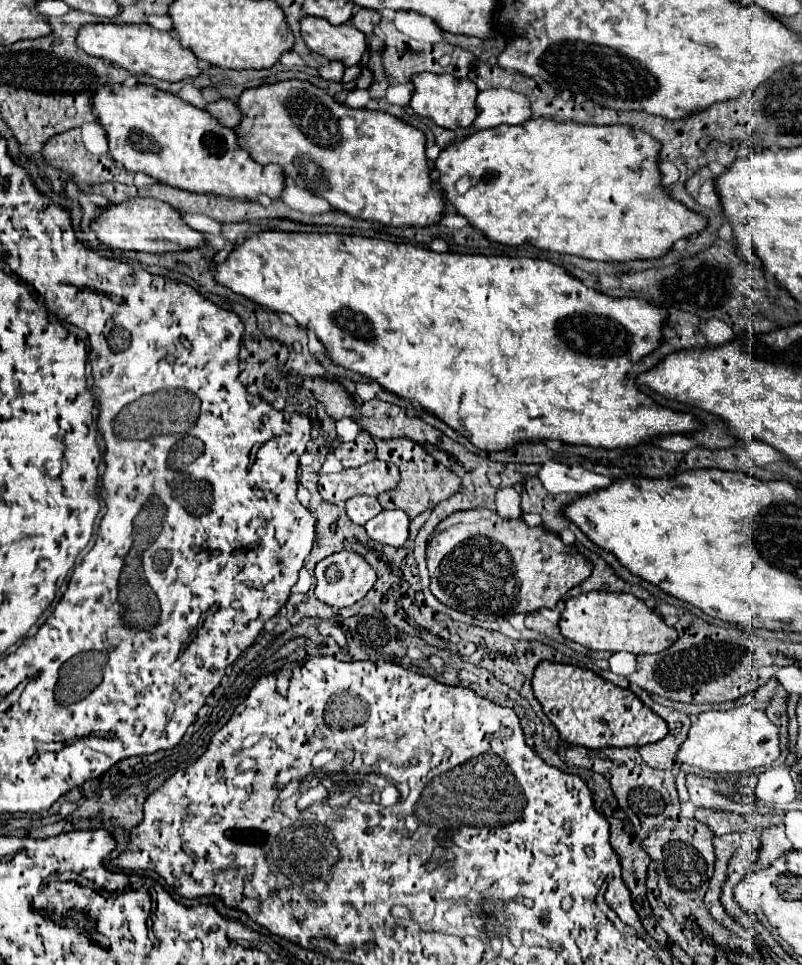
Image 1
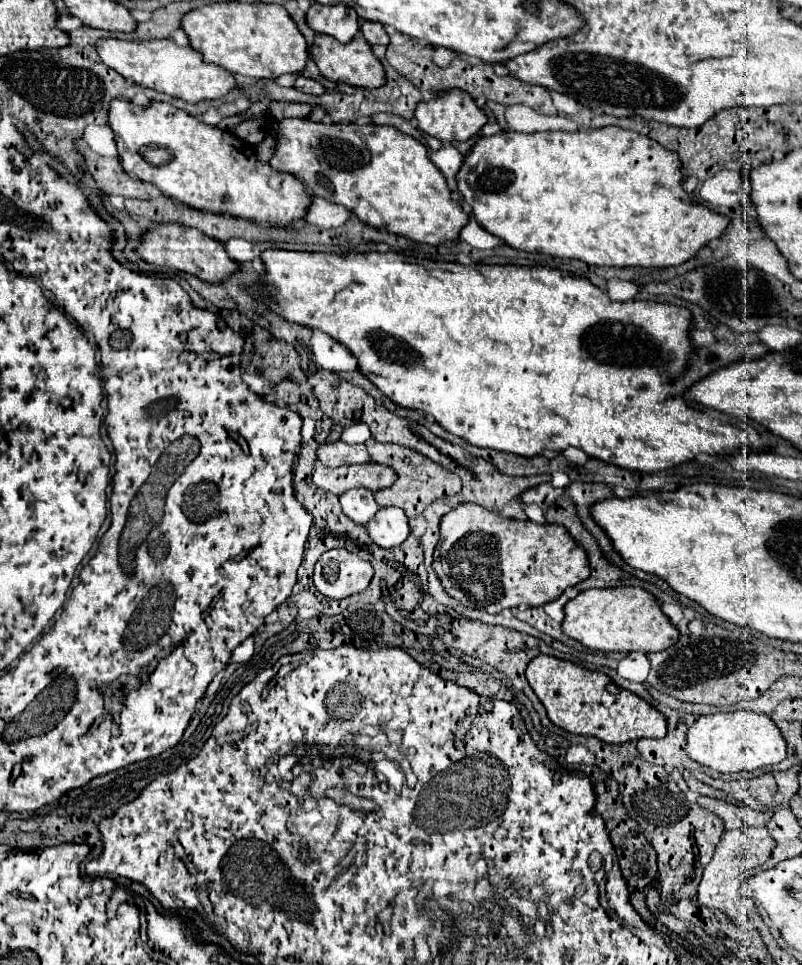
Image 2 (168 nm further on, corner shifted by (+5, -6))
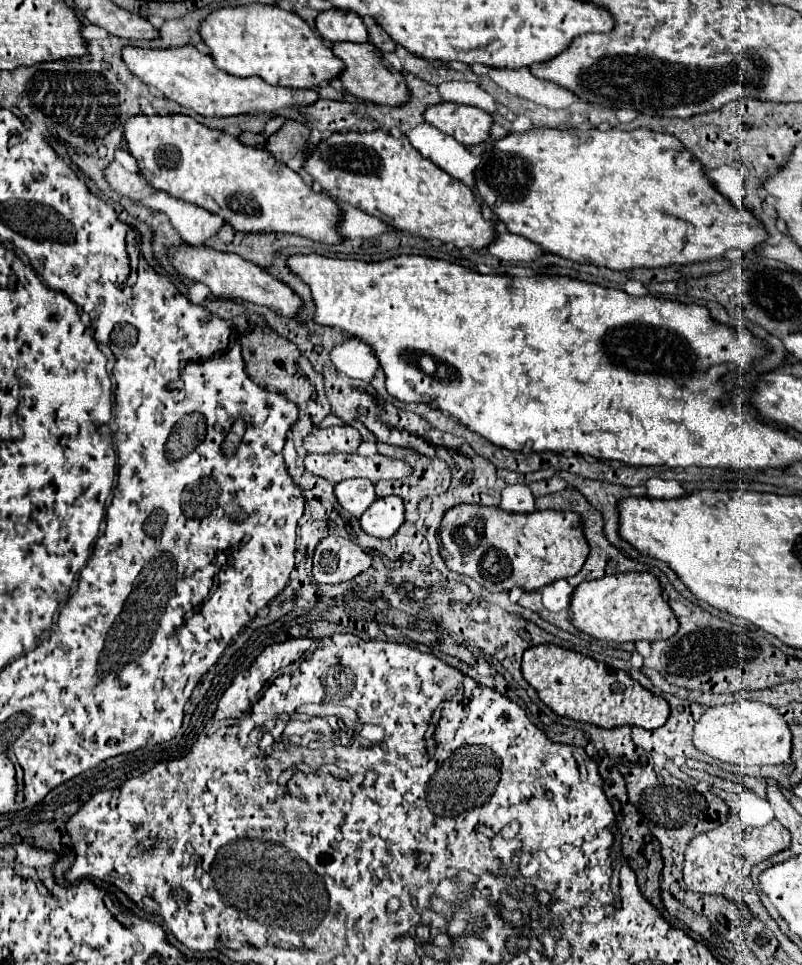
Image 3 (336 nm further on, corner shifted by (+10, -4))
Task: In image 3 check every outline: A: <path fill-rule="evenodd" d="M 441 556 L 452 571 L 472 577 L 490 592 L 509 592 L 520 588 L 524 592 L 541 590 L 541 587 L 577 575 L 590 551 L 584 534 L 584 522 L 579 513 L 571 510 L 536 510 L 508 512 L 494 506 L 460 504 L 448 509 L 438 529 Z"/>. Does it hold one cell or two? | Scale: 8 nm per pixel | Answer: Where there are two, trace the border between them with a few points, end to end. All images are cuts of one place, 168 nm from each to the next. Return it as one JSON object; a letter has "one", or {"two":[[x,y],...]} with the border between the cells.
{"A":"one"}

